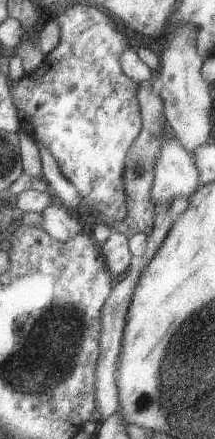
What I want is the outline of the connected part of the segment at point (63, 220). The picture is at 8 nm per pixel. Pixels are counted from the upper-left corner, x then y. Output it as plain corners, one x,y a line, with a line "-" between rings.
53,203
53,205
44,211
44,228
57,239
64,242
72,240
85,231
83,223
69,212
67,211
67,207
58,205
57,203

